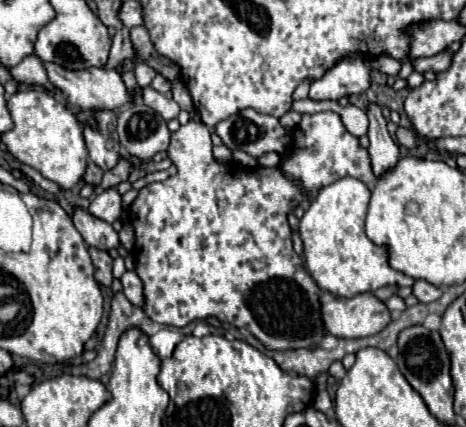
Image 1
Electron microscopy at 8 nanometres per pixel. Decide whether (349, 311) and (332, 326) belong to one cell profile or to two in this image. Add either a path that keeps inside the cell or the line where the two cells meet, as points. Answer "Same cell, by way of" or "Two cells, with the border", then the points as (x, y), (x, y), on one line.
Same cell, by way of (341, 318)

